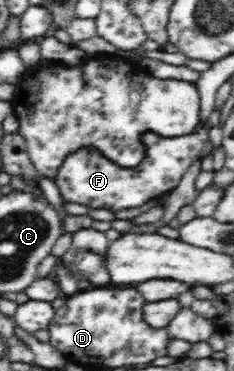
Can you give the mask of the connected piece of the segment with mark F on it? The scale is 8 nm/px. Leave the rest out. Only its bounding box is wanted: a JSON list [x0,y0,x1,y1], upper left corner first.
[54,127,214,212]

